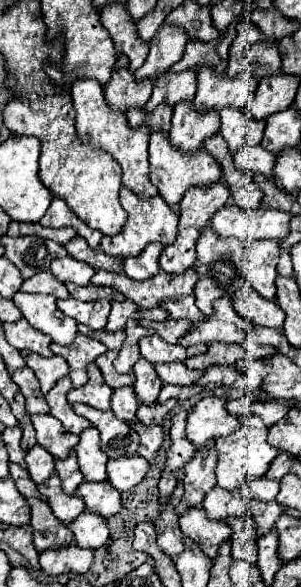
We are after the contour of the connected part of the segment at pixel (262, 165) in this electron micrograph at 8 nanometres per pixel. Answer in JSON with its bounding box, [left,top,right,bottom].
[235,145,275,181]

